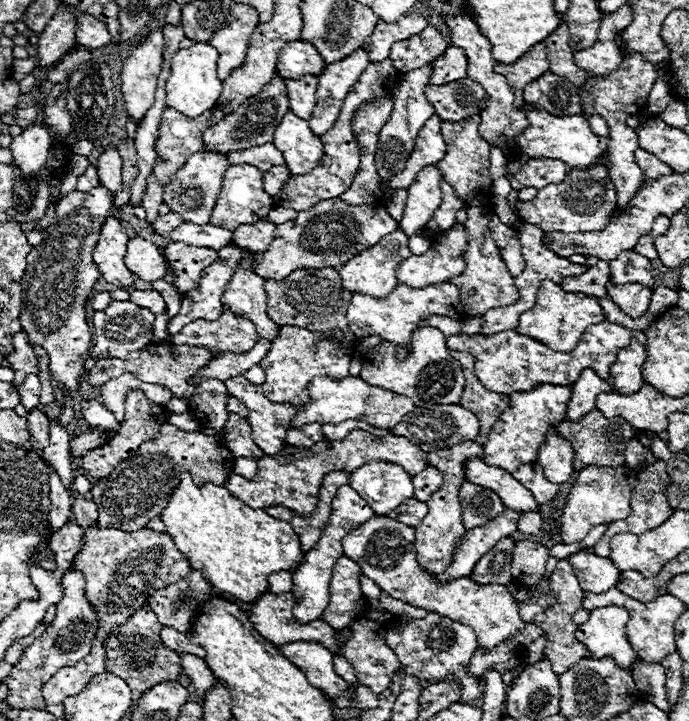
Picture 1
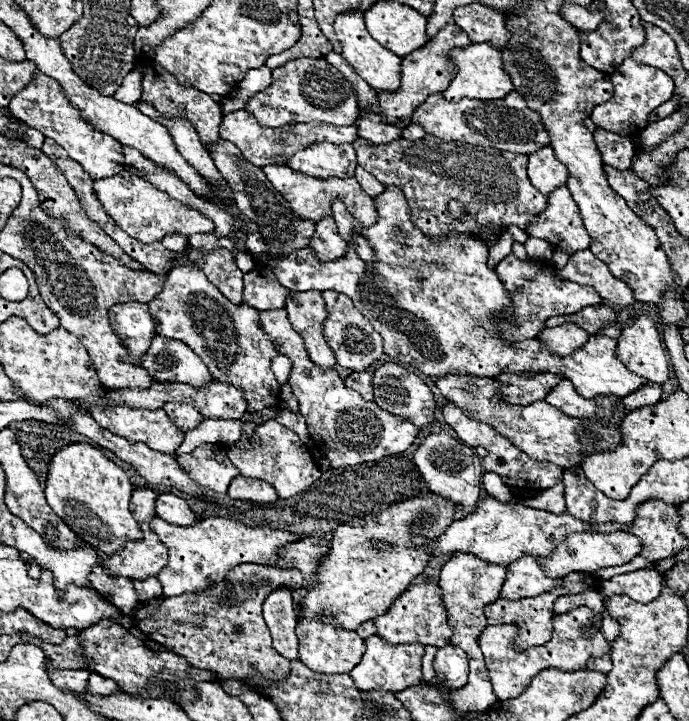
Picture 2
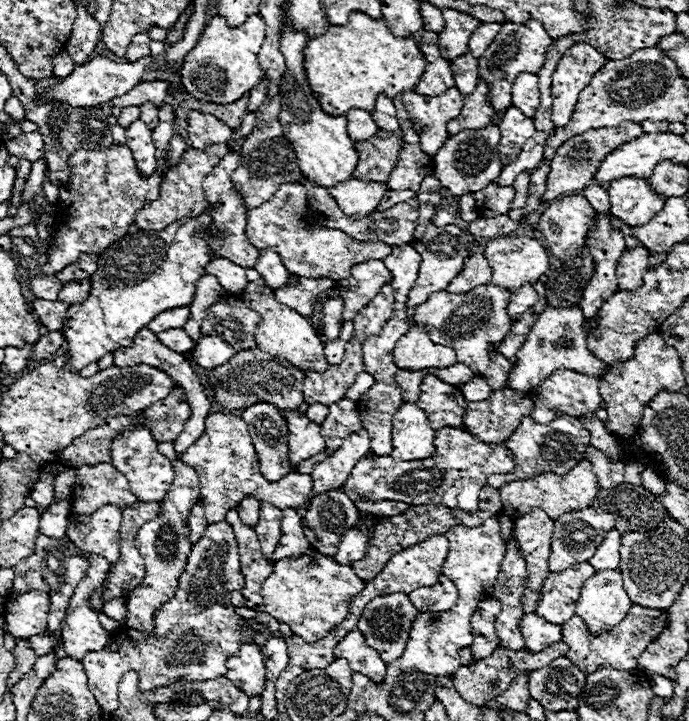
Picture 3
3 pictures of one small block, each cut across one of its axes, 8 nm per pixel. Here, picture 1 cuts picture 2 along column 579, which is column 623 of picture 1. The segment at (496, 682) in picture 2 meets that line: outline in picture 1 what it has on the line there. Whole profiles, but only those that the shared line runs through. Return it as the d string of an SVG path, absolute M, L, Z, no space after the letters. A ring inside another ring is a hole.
M604 606L590 612L584 624L578 624L576 640L586 644L590 658L612 658L622 670L640 660L626 636L628 612L622 606Z

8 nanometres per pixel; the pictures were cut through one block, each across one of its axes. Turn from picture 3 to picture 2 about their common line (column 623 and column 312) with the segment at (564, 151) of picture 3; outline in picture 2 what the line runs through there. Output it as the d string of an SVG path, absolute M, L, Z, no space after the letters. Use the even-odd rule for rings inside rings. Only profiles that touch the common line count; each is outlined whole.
M236 110L224 116L220 124L220 138L236 144L242 156L252 162L254 166L268 166L278 164L284 166L294 152L308 148L316 142L330 142L330 144L352 144L358 138L358 126L330 126L330 124L286 124L282 128L264 128L258 120L248 114L246 110Z

